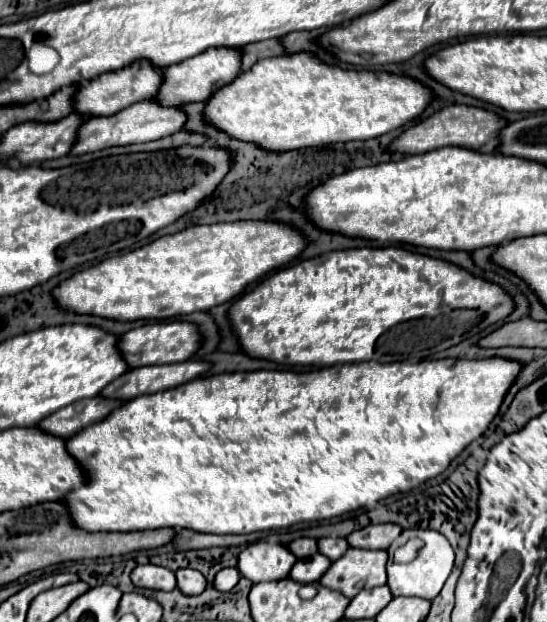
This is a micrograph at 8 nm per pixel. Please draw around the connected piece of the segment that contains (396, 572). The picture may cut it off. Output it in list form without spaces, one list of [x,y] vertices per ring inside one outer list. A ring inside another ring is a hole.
[[[409,528],[409,530],[401,532],[395,548],[389,548],[389,562],[387,562],[389,582],[387,582],[387,586],[391,588],[393,596],[419,596],[419,598],[433,600],[441,592],[451,570],[453,570],[453,548],[451,548],[449,540],[437,530]],[[413,538],[419,538],[419,548],[415,552],[415,558],[409,562],[395,562],[395,550],[405,546]]]

